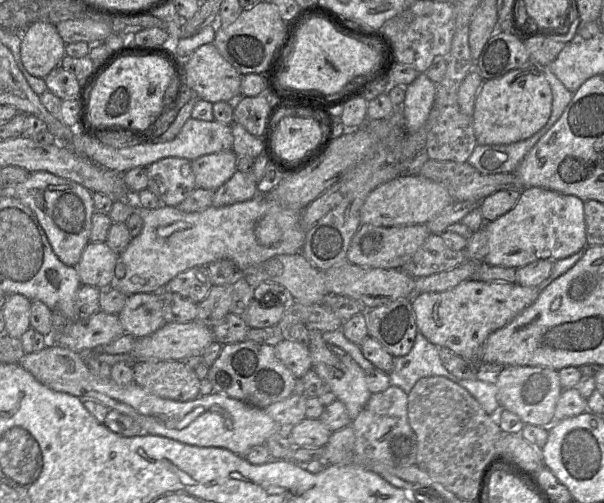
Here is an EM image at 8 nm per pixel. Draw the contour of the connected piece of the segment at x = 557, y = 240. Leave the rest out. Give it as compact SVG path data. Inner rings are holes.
M541 187L524 188L510 211L483 228L489 246L484 262L491 266L517 269L540 259L567 258L587 246L584 202Z

